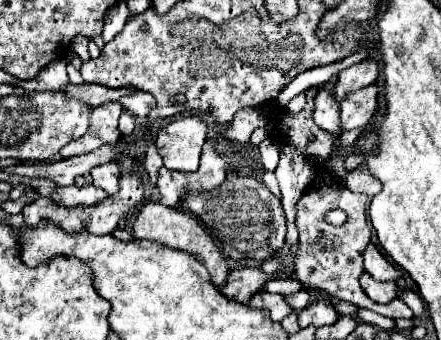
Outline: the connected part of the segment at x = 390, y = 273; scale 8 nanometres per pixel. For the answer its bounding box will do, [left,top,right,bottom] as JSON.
[363,244,403,280]

